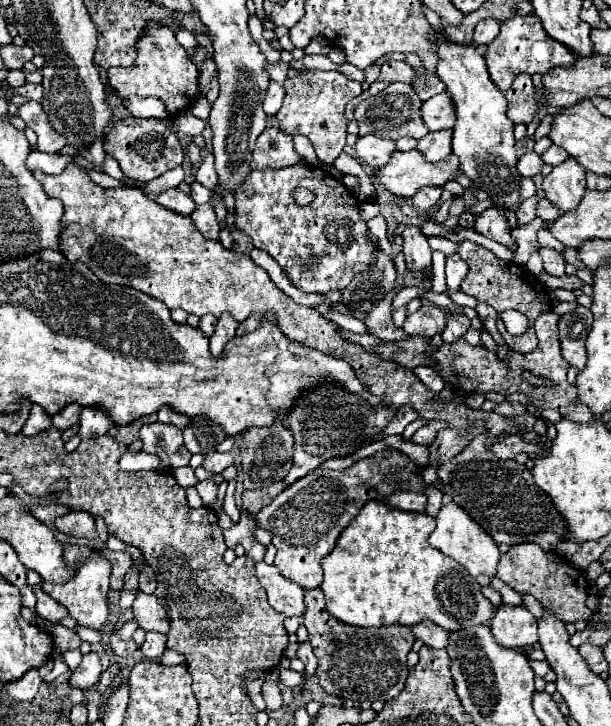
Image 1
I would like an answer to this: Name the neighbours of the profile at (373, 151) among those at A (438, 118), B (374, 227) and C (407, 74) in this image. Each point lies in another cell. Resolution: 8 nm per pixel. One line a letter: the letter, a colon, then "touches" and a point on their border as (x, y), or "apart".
A: apart
B: apart
C: apart

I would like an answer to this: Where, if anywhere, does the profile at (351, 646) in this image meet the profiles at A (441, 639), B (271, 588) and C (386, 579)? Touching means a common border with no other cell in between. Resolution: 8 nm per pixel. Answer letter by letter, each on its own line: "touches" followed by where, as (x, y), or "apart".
A: touches (413, 632)
B: touches (304, 603)
C: touches (355, 625)

